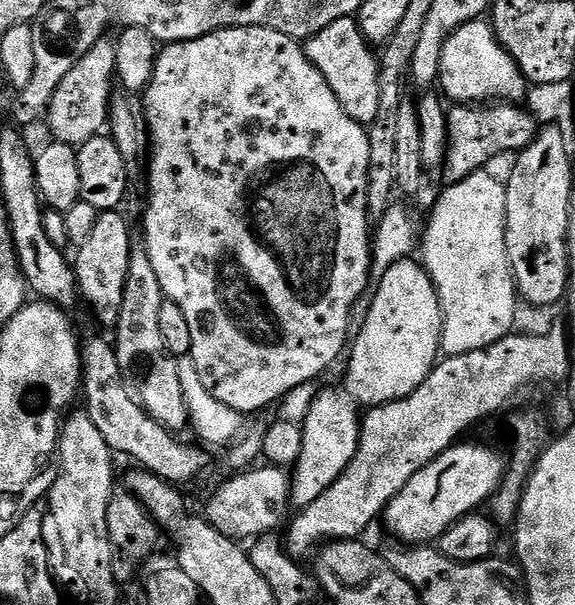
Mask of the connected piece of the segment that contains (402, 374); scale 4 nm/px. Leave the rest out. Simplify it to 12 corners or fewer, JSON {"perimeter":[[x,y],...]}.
{"perimeter":[[416,260],[375,283],[344,390],[304,417],[291,505],[354,460],[362,409],[410,396],[438,361],[442,308]]}

